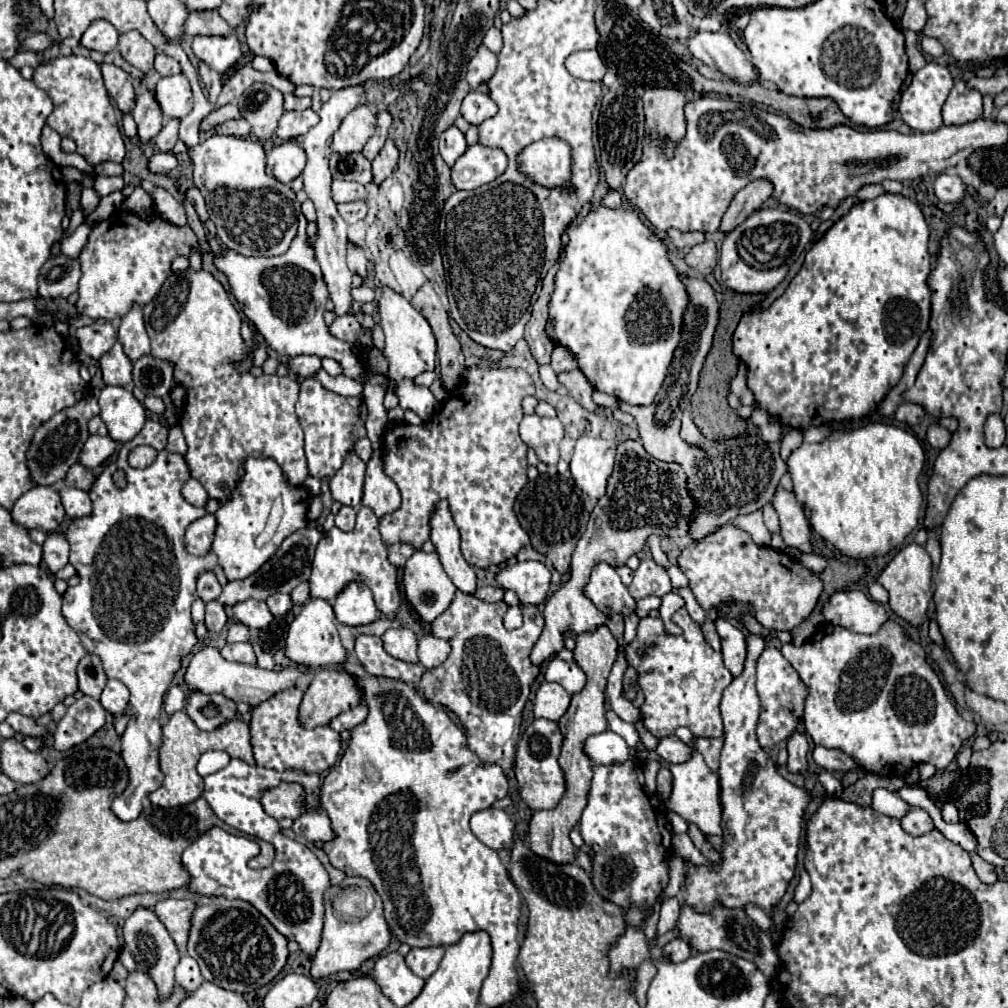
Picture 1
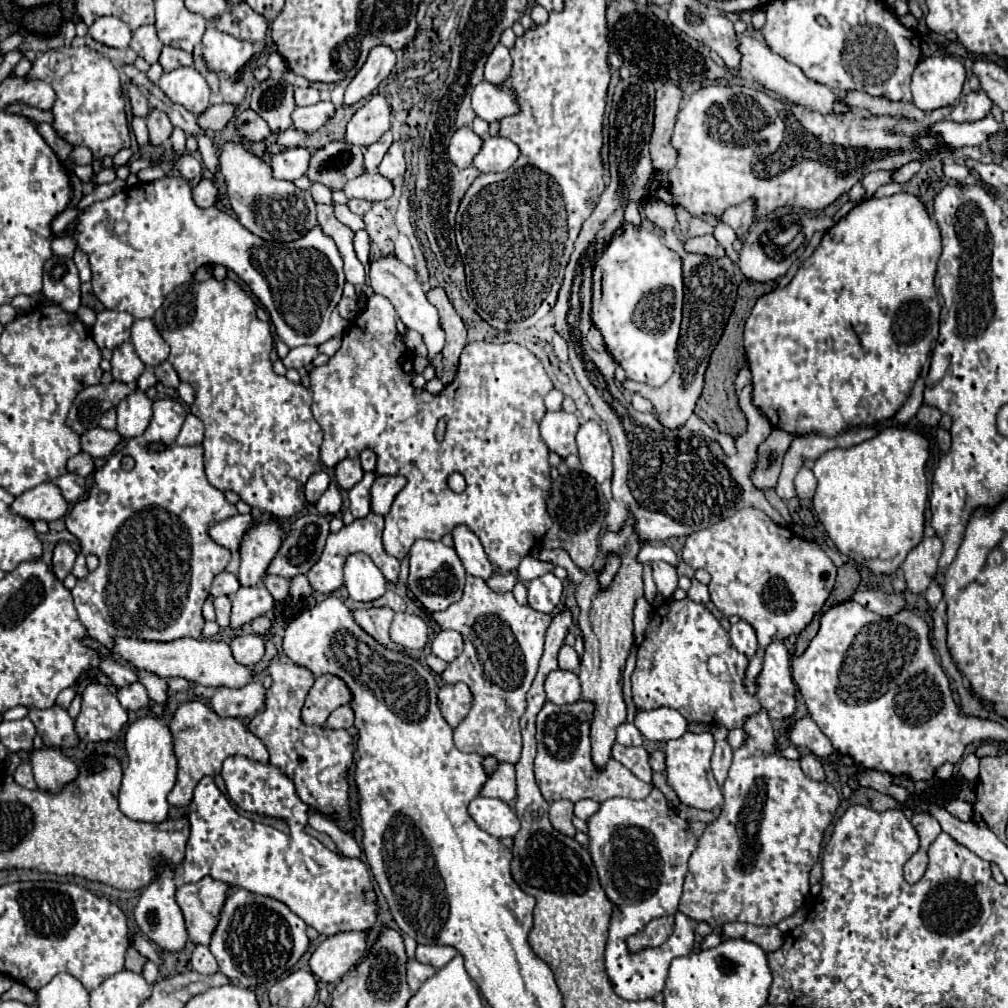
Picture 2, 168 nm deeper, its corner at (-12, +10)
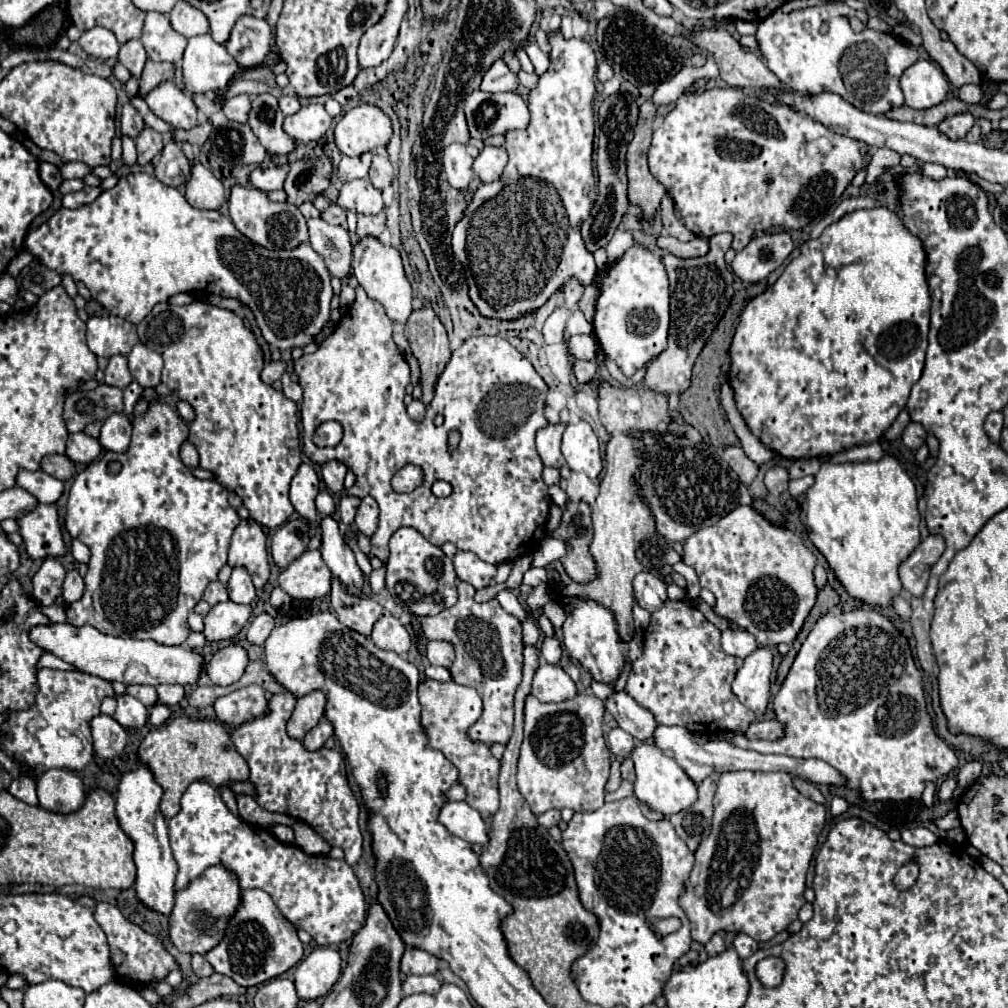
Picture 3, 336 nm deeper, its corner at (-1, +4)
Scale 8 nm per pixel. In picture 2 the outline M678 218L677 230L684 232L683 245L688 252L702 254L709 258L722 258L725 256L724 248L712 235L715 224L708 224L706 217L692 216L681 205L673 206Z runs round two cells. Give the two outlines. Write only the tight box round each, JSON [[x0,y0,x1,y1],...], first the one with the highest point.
[[673,205,715,238],[683,234,725,258]]

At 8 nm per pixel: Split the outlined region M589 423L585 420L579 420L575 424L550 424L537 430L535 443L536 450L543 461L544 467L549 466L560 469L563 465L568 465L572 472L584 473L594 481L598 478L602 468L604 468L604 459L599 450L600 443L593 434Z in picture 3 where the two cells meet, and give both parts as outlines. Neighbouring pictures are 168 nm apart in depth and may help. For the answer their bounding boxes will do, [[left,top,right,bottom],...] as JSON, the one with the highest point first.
[[561,420,605,481],[535,423,566,469]]

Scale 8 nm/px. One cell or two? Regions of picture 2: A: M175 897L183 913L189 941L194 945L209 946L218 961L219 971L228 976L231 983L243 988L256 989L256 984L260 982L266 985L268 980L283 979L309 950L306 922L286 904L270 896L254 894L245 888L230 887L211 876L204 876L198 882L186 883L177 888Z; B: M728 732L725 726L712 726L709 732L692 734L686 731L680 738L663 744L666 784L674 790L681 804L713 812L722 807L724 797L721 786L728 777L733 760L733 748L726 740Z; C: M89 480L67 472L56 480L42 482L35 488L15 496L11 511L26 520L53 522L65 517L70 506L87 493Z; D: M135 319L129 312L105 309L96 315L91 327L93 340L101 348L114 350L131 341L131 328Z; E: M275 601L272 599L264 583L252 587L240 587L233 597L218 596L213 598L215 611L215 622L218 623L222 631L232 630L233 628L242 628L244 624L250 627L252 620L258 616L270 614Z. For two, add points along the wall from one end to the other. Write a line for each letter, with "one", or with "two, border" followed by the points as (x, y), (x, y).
A: two, border (231, 887), (227, 898), (220, 908), (219, 919), (212, 932), (209, 945)
B: two, border (709, 730), (714, 739), (710, 758), (711, 774), (720, 787)
C: two, border (53, 481), (61, 495), (70, 505)
D: one
E: two, border (232, 598), (230, 600), (228, 629)

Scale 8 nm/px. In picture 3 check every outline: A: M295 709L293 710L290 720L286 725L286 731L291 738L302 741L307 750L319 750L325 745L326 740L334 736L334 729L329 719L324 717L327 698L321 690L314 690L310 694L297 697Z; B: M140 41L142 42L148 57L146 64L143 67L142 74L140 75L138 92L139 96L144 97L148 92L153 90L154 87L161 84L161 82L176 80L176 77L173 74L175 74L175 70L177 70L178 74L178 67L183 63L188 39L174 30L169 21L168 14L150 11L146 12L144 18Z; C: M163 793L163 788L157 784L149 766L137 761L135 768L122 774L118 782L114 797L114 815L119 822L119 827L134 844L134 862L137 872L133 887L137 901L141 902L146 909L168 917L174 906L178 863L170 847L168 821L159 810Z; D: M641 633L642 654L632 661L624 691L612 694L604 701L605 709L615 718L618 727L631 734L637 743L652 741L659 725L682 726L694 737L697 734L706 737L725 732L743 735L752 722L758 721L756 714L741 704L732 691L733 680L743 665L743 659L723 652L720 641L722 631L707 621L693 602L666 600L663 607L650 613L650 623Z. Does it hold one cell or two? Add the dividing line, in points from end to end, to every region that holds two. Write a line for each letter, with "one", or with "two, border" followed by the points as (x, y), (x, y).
A: two, border (324, 717), (312, 728), (302, 740)
B: two, border (148, 59), (171, 61), (177, 67)
C: one
D: two, border (624, 692), (646, 707), (659, 724)

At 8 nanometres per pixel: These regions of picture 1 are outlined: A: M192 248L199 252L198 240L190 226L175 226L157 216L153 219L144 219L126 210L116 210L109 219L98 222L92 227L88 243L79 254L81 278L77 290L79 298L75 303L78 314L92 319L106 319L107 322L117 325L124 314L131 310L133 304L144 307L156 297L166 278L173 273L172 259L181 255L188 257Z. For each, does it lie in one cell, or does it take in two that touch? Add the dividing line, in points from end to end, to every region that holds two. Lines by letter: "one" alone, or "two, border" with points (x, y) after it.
A: one

